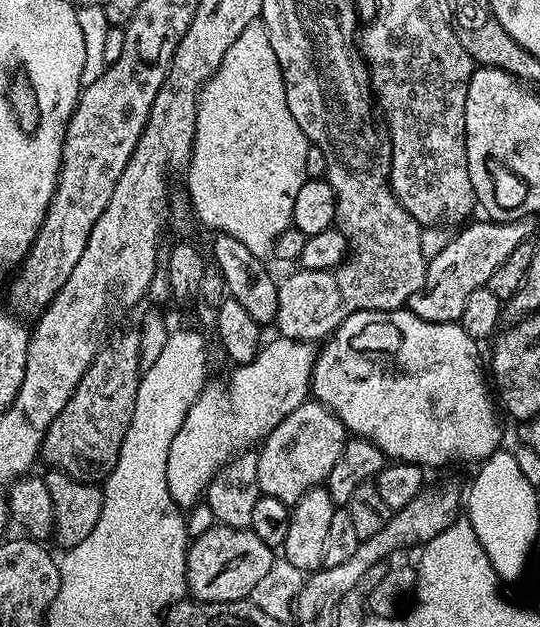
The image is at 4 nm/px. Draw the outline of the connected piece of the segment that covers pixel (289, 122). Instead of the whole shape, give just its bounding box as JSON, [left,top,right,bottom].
[186,19,309,260]

